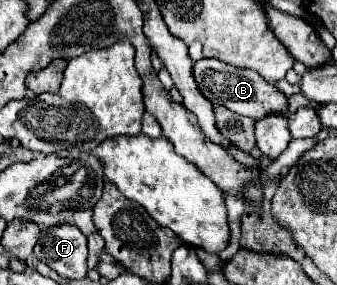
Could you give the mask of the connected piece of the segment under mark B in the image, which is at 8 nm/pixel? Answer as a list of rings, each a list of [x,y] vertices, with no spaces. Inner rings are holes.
[[[203,58],[193,64],[193,76],[205,98],[209,98],[213,104],[221,104],[241,116],[261,120],[269,114],[287,114],[287,108],[289,108],[287,98],[275,88],[275,84],[263,80],[255,70],[243,70],[243,68],[235,68],[231,64],[223,64],[219,60]]]

